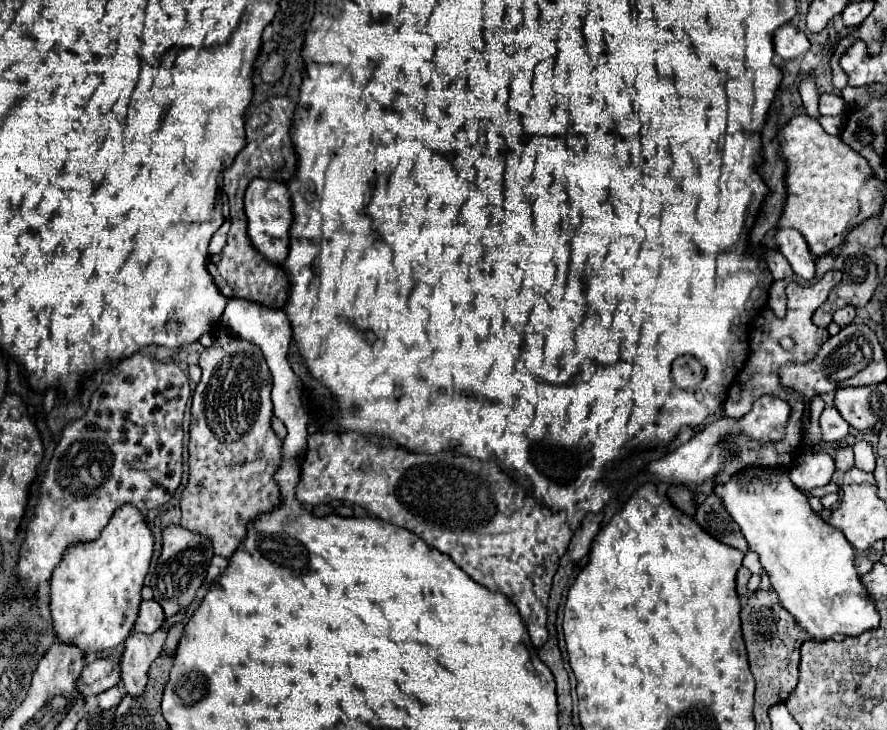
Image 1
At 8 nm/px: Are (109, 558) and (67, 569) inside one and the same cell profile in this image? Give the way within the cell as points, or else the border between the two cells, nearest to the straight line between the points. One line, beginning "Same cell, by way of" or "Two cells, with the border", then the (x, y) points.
Same cell, by way of (90, 575)

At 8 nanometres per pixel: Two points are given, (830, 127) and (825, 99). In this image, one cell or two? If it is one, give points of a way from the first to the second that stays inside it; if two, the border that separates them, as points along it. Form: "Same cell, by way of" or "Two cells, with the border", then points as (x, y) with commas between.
Two cells, with the border (821, 115), (834, 117), (838, 114), (841, 114), (843, 111), (846, 111)

